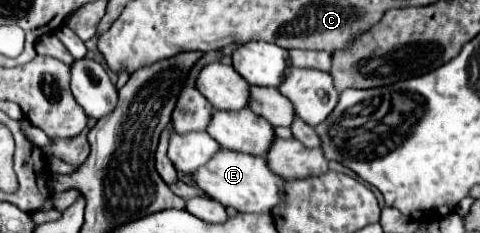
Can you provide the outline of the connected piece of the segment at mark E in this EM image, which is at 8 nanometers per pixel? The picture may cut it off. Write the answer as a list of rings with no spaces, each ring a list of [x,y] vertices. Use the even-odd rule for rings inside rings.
[[[219,148],[205,166],[201,166],[191,174],[191,178],[207,196],[221,202],[223,206],[231,206],[237,208],[239,212],[255,212],[255,214],[271,212],[273,206],[281,202],[283,184],[285,184],[283,178],[269,172],[263,156],[241,154],[225,148]]]

